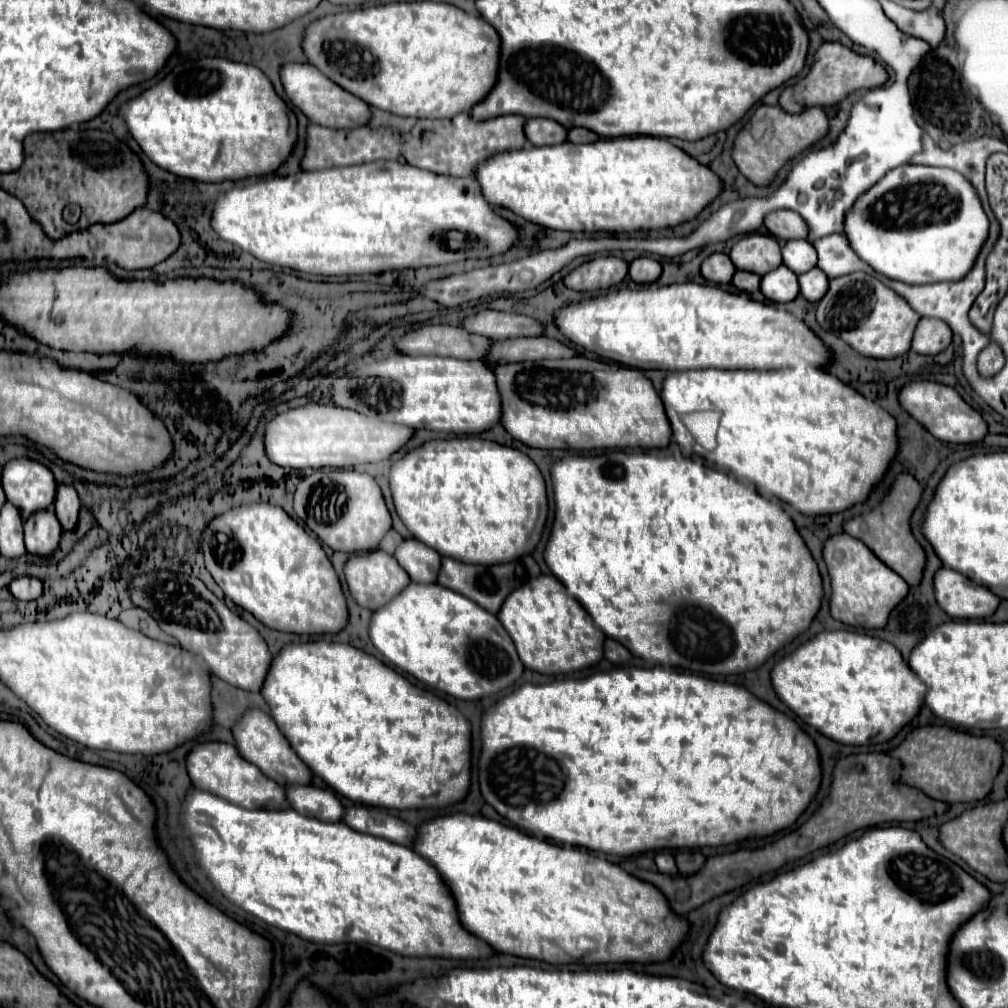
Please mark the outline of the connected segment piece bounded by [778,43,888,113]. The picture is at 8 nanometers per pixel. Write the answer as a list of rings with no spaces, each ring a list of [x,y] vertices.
[[[822,43],[820,49],[814,53],[808,75],[796,81],[792,87],[786,87],[780,95],[778,105],[788,113],[800,113],[806,107],[814,107],[814,105],[834,105],[840,99],[844,99],[848,93],[856,89],[878,87],[886,79],[888,79],[888,73],[872,57],[858,55],[840,43]]]

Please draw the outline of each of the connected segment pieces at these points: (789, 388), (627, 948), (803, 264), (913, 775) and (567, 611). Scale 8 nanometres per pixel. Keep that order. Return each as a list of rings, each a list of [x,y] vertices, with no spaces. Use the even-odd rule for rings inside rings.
[[[688,369],[688,371],[670,371],[668,377],[664,377],[662,381],[662,389],[660,389],[660,399],[666,411],[666,417],[670,421],[672,427],[672,439],[690,453],[696,453],[700,457],[704,457],[710,463],[716,463],[718,467],[728,469],[730,473],[734,473],[736,477],[742,477],[744,483],[754,485],[758,491],[776,495],[780,501],[790,503],[794,509],[806,513],[806,515],[830,515],[830,513],[838,513],[848,509],[850,505],[864,501],[872,489],[872,485],[884,475],[886,467],[890,465],[892,457],[896,455],[896,421],[894,417],[890,417],[884,409],[880,409],[878,405],[874,405],[870,399],[862,397],[856,389],[852,389],[850,385],[842,383],[838,377],[822,371],[822,369],[774,369],[774,371],[752,371],[752,369]],[[698,411],[718,411],[720,417],[720,429],[718,429],[718,447],[714,451],[706,451],[700,443],[696,443],[696,439],[692,437],[692,433],[688,431],[688,427],[684,425],[682,417],[690,415],[690,413],[698,413]]]
[[[452,813],[452,815],[440,815],[434,819],[424,821],[418,827],[416,839],[412,841],[412,851],[418,853],[422,859],[426,859],[436,873],[440,875],[440,879],[444,881],[444,885],[448,887],[452,899],[456,901],[456,915],[460,925],[470,931],[472,935],[480,937],[482,941],[486,941],[494,951],[500,953],[510,953],[510,955],[518,955],[518,957],[528,957],[528,959],[540,959],[546,963],[586,963],[586,965],[594,965],[594,963],[654,963],[654,961],[664,961],[670,957],[670,953],[674,951],[674,947],[684,939],[688,925],[686,921],[682,921],[678,915],[674,915],[668,907],[668,901],[664,899],[664,895],[650,883],[644,883],[640,879],[634,879],[632,875],[628,875],[626,871],[622,871],[618,865],[608,863],[606,859],[600,859],[588,851],[576,849],[576,847],[558,847],[552,845],[548,841],[536,839],[526,835],[524,831],[516,829],[516,827],[506,827],[498,821],[480,817],[480,815],[468,815],[468,813]]]
[[[790,239],[786,241],[786,245],[782,247],[782,261],[786,263],[788,269],[792,269],[796,275],[810,271],[816,265],[816,249],[812,247],[812,243],[808,243],[806,239]]]
[[[918,727],[910,731],[898,747],[890,749],[888,755],[902,763],[896,775],[898,783],[916,787],[944,803],[984,799],[1002,765],[1002,747],[992,737],[972,737],[948,727]]]
[[[554,575],[534,577],[522,587],[514,589],[506,597],[504,607],[500,607],[498,619],[512,637],[524,667],[532,671],[544,675],[570,673],[602,659],[604,633],[596,627],[584,607],[576,603],[572,595],[568,595],[566,587]]]

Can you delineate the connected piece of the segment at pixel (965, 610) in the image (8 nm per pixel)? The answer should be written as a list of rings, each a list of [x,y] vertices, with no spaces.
[[[940,567],[934,575],[934,595],[940,609],[958,619],[980,619],[996,611],[1000,599],[958,571]]]

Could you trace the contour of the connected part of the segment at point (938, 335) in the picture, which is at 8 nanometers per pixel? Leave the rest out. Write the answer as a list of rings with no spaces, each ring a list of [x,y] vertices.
[[[922,317],[920,323],[916,325],[910,349],[920,355],[936,355],[944,351],[950,345],[950,341],[952,341],[952,331],[944,321]]]

